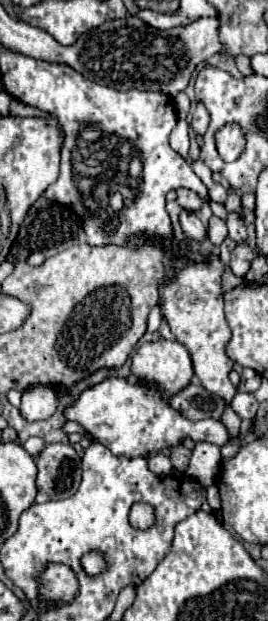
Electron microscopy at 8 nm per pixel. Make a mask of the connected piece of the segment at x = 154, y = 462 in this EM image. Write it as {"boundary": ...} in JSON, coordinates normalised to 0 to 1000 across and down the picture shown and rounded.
{"boundary":[[[575,729],[552,736],[552,752],[567,762],[582,765],[627,765],[634,755],[642,755],[642,746],[634,746],[634,736],[612,733],[612,729]]]}

